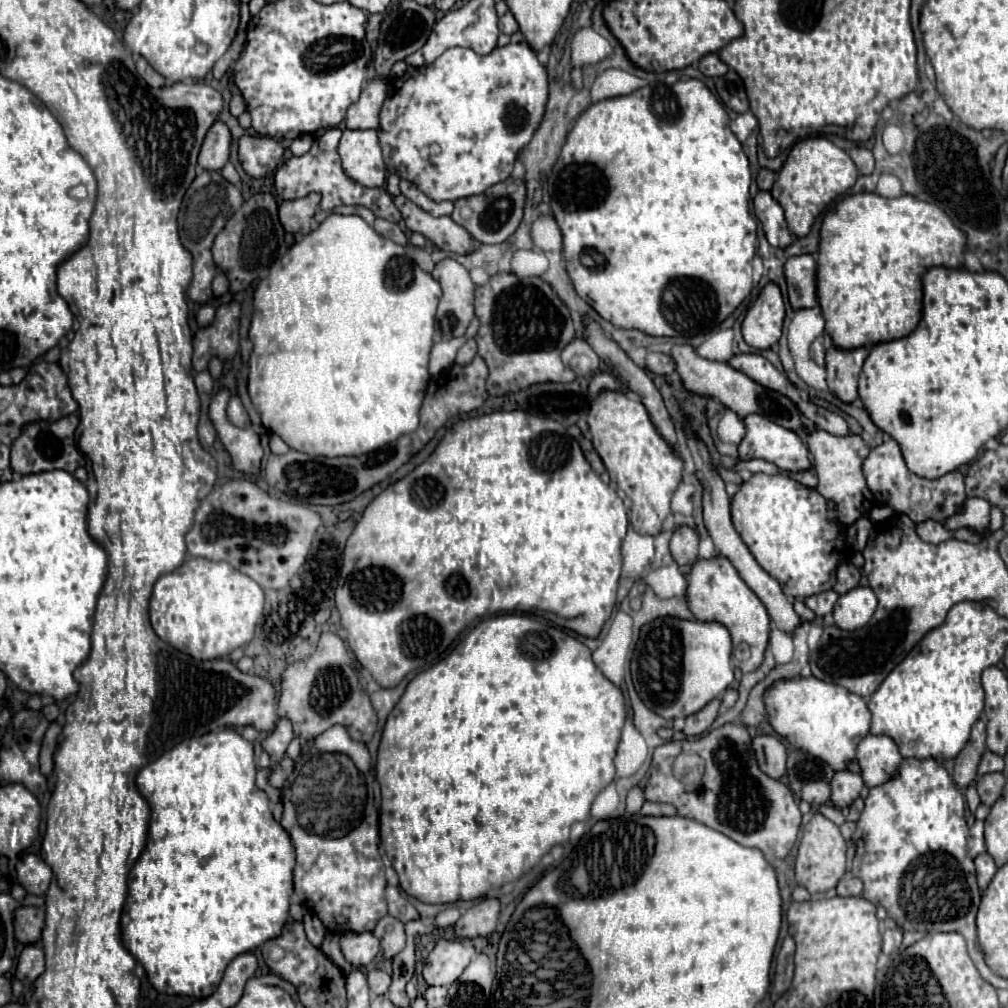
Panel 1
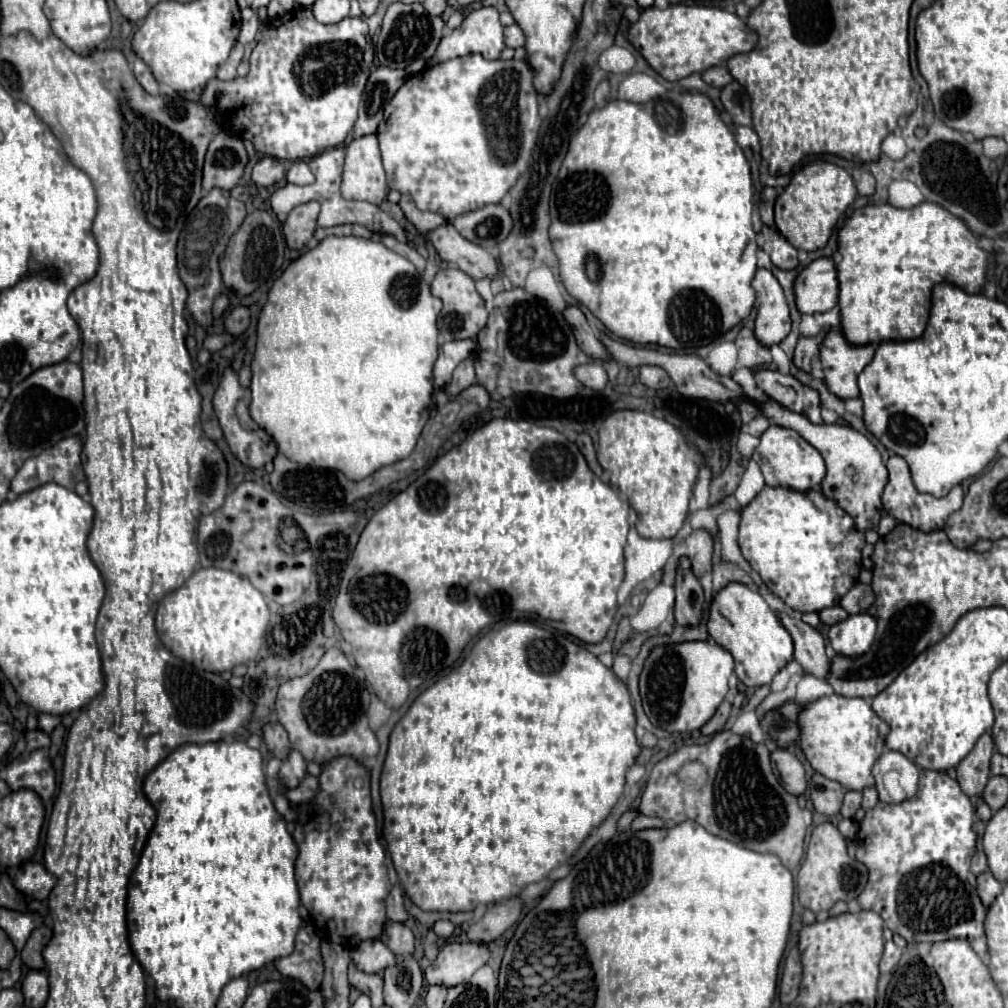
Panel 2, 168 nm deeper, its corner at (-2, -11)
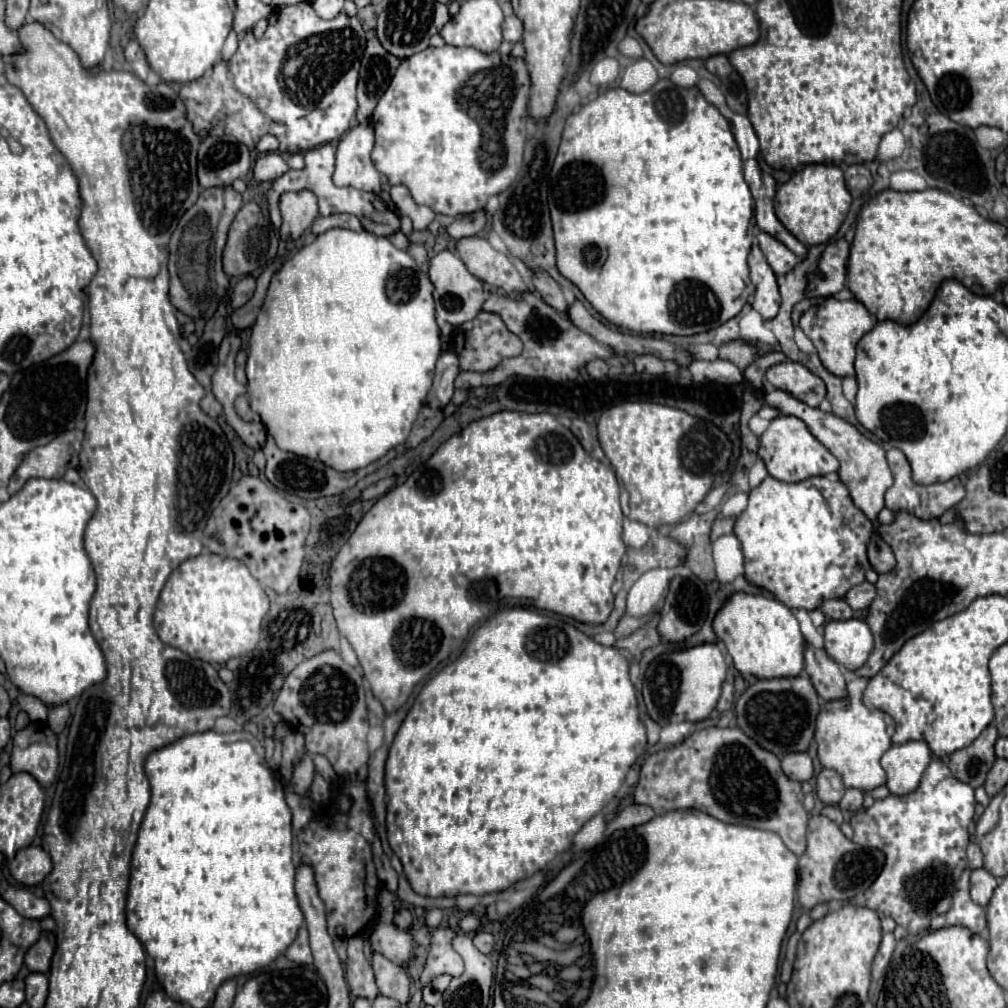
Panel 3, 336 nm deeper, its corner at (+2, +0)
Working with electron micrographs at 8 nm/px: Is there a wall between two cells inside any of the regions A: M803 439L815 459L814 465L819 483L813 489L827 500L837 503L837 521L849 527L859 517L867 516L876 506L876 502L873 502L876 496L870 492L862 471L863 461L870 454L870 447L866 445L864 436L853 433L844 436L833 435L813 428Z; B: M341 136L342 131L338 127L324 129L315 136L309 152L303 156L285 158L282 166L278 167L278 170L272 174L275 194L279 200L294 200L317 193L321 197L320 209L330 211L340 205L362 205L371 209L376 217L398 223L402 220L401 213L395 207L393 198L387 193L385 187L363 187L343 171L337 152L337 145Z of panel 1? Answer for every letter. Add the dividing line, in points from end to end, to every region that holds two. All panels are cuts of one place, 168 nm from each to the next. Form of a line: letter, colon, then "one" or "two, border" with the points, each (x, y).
A: one
B: one

